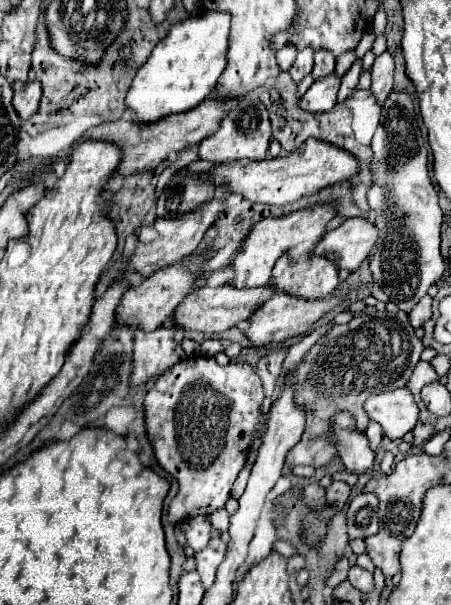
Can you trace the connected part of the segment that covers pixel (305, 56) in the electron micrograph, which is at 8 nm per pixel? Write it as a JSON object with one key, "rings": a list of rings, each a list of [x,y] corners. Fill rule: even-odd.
{"rings":[[[312,48],[300,50],[292,68],[290,68],[290,74],[292,74],[294,82],[300,82],[308,72],[312,72],[312,64],[314,64],[314,50]]]}

